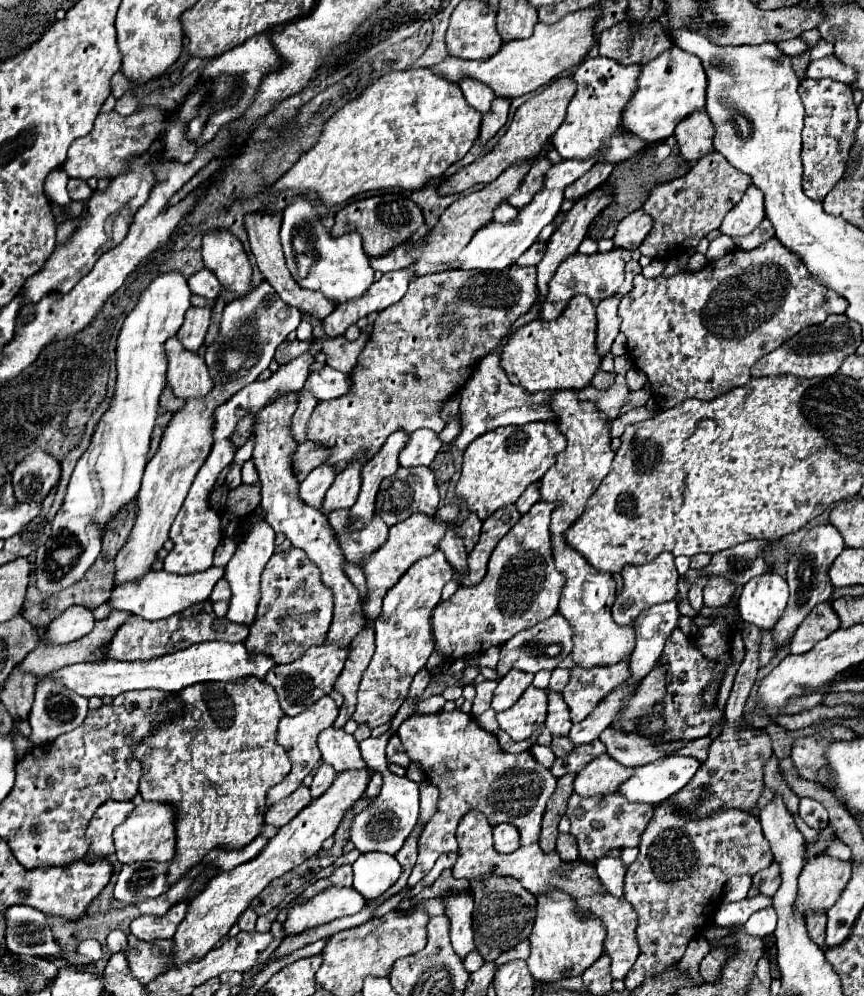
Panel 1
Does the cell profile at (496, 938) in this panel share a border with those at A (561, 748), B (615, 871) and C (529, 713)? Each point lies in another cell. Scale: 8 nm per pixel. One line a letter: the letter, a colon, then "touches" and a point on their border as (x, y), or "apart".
A: apart
B: apart
C: apart

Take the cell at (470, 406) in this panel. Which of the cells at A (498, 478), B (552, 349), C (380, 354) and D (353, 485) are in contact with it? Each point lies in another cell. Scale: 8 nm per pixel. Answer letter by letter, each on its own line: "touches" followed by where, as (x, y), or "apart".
A: touches (504, 425)
B: touches (511, 381)
C: touches (480, 361)
D: apart

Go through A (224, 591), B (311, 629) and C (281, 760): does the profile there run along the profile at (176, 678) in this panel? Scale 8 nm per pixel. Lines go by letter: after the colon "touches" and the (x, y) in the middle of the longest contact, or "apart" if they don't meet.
A: apart
B: touches (258, 653)
C: touches (220, 681)

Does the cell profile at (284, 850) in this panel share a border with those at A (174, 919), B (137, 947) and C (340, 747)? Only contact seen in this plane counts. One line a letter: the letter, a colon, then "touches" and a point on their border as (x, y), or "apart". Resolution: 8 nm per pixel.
A: touches (181, 921)
B: touches (171, 952)
C: touches (351, 768)

